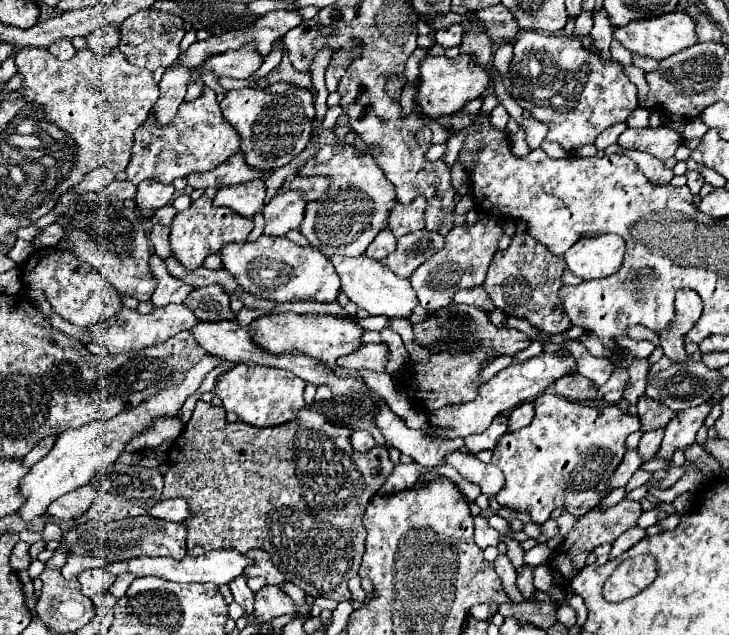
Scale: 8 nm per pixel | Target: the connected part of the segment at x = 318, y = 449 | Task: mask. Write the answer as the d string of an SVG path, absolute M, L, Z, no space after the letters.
M198 400L192 418L184 426L184 432L176 438L176 442L168 450L168 472L164 474L164 490L162 490L160 498L162 500L184 498L188 502L190 516L184 522L186 528L188 528L188 554L198 556L202 552L218 550L218 548L236 548L238 552L246 552L250 548L260 548L260 550L266 550L270 554L276 568L280 568L280 572L286 574L286 580L296 584L306 594L326 596L326 598L332 598L336 602L342 602L342 600L350 598L348 580L358 574L362 554L364 554L364 540L366 540L366 532L364 532L364 526L362 526L364 508L368 506L372 496L382 488L382 484L390 478L392 470L394 468L392 468L390 458L388 458L388 450L384 446L376 446L370 452L360 454L350 444L350 430L348 428L336 426L330 420L326 420L324 416L320 416L320 414L316 414L312 410L300 410L294 420L284 422L280 426L256 428L256 426L244 424L240 420L228 422L226 420L226 410L222 406L214 406L214 404L208 404L204 400Z

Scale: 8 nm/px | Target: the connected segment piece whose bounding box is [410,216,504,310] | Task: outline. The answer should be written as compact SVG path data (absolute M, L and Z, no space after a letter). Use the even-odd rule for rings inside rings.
M486 216L476 224L454 226L446 236L446 246L422 266L418 266L416 272L410 276L410 282L420 298L420 306L424 306L426 310L436 310L452 304L452 294L456 290L480 286L484 282L492 256L498 252L498 240L502 234L502 224L494 222L492 216Z

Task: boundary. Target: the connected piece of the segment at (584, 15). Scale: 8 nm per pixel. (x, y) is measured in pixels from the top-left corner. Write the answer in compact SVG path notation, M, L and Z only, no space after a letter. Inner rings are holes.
M582 12L576 19L575 19L575 28L573 33L576 36L589 36L593 27L593 19L592 19L592 12Z

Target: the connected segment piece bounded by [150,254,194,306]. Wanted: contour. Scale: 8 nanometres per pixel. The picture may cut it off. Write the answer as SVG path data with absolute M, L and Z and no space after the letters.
M155 254L150 258L150 269L158 280L158 286L152 294L154 306L166 306L170 302L184 302L186 296L194 290L192 286L184 284L182 280L176 280L174 276L170 276L165 263Z

